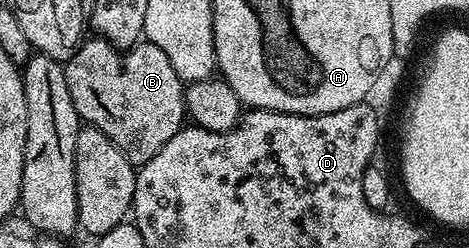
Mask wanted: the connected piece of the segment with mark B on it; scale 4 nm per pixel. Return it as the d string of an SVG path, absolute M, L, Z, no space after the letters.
M91 36L79 43L78 50L66 62L63 70L65 80L68 81L69 95L80 119L86 125L96 126L98 130L105 132L105 136L109 136L109 140L117 144L120 152L136 168L153 160L153 156L157 156L157 152L161 152L161 148L165 148L165 144L169 144L169 140L173 140L175 133L185 125L185 84L177 76L173 64L169 64L165 52L157 48L157 44L140 40L130 50L120 52L103 38Z

